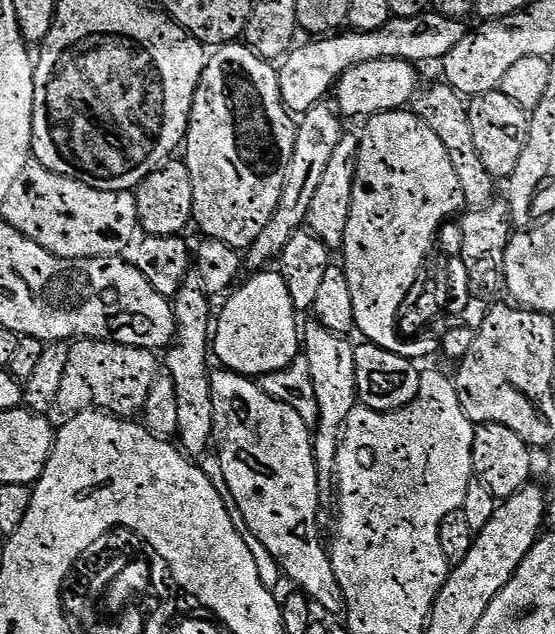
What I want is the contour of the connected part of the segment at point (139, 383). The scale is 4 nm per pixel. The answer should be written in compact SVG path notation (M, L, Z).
M78 339L70 346L67 370L59 384L56 410L72 417L81 411L103 411L126 421L140 416L147 393L159 374L159 359L152 351L102 339Z

